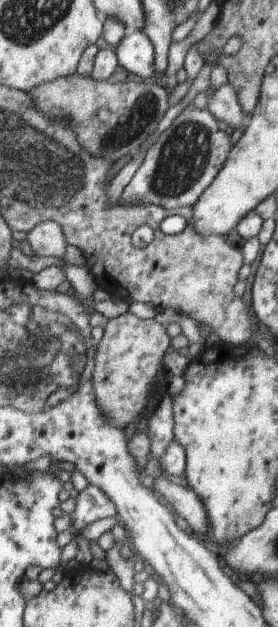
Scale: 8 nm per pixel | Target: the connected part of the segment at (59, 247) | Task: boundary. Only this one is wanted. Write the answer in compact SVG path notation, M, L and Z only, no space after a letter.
M41 222L34 226L28 234L26 240L30 250L35 256L57 256L62 258L64 248L67 245L63 232L58 222Z

